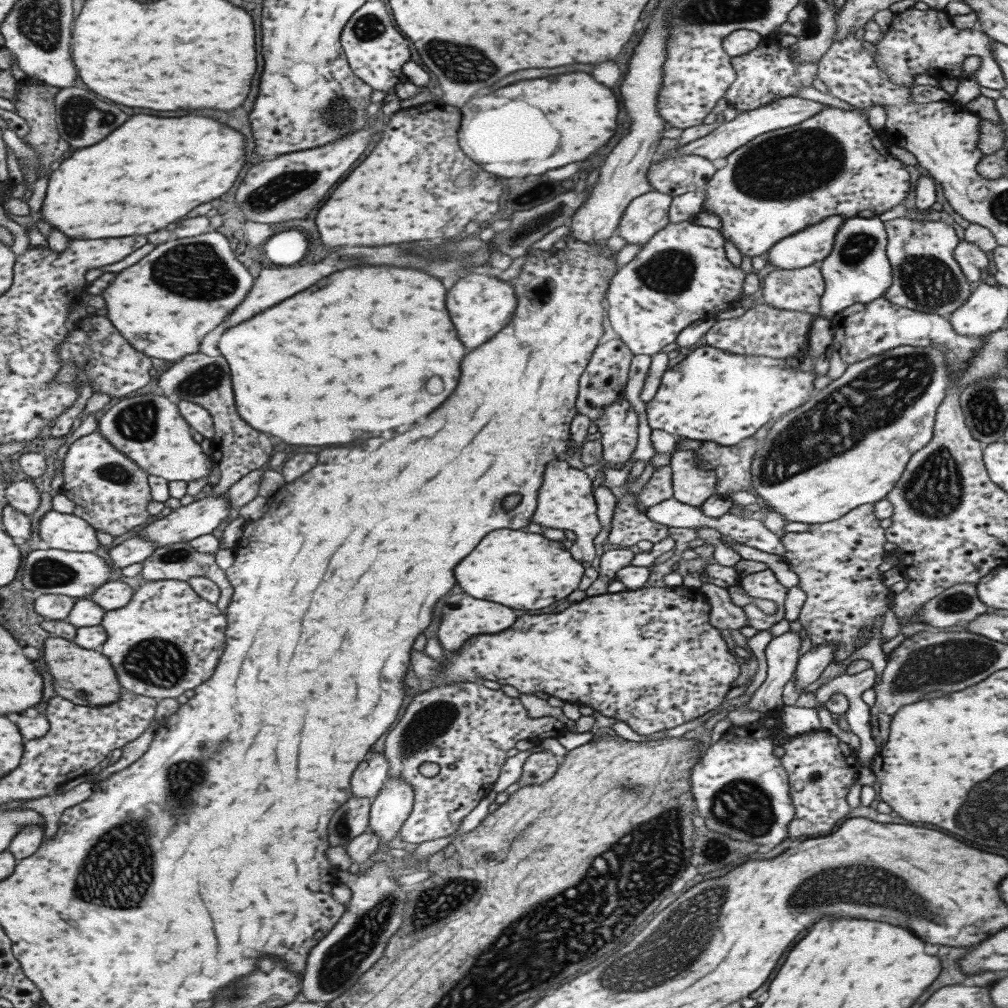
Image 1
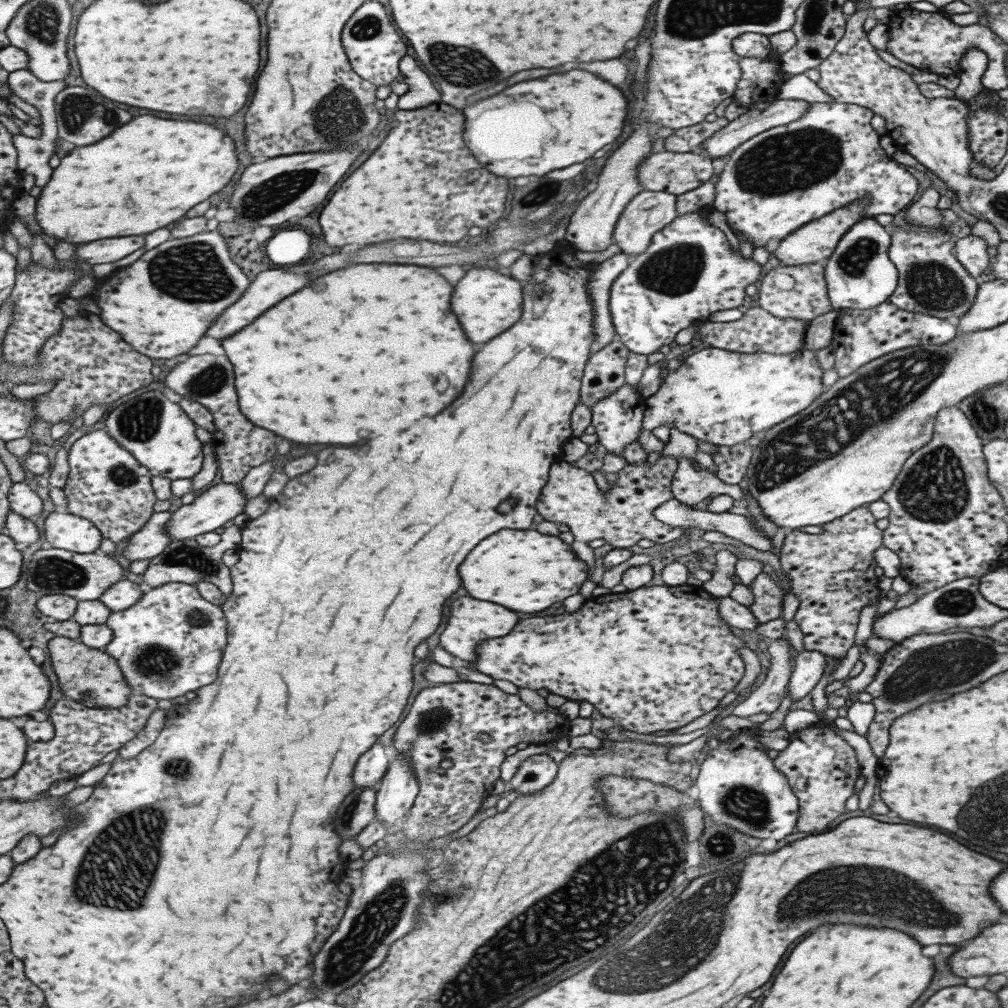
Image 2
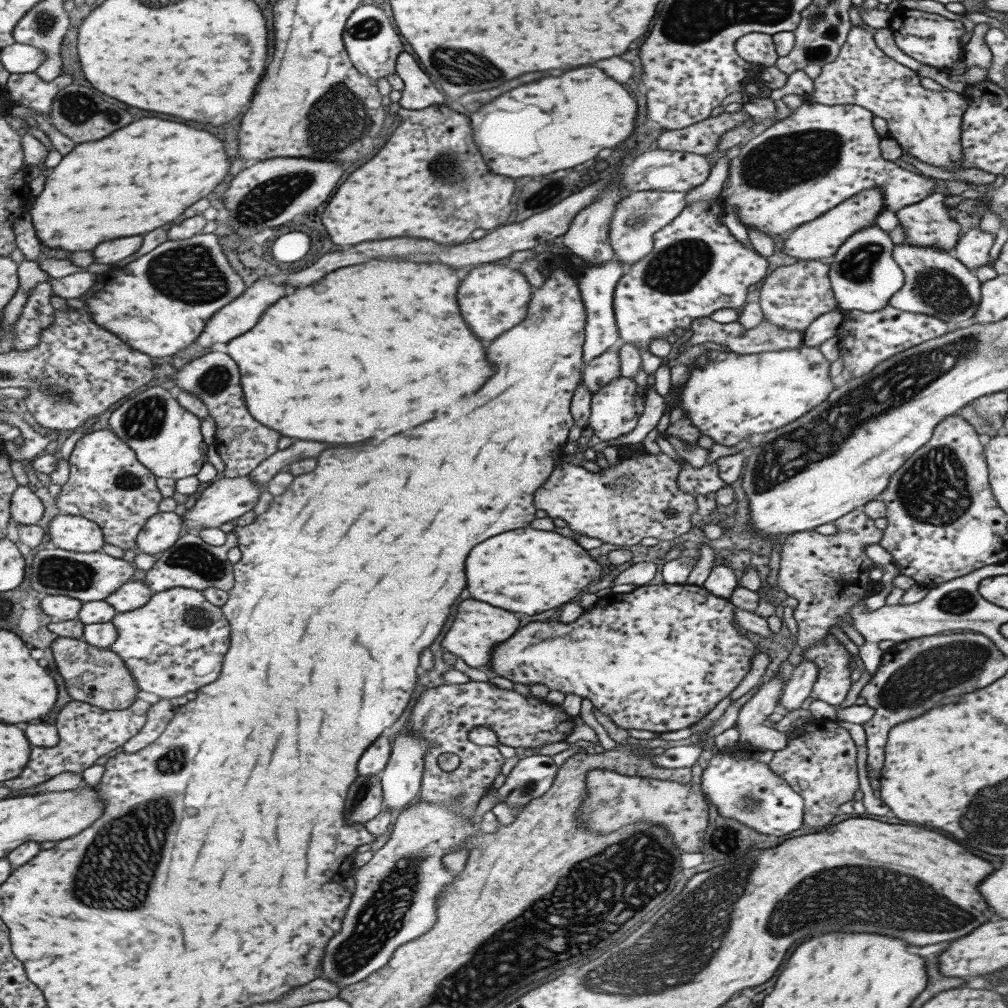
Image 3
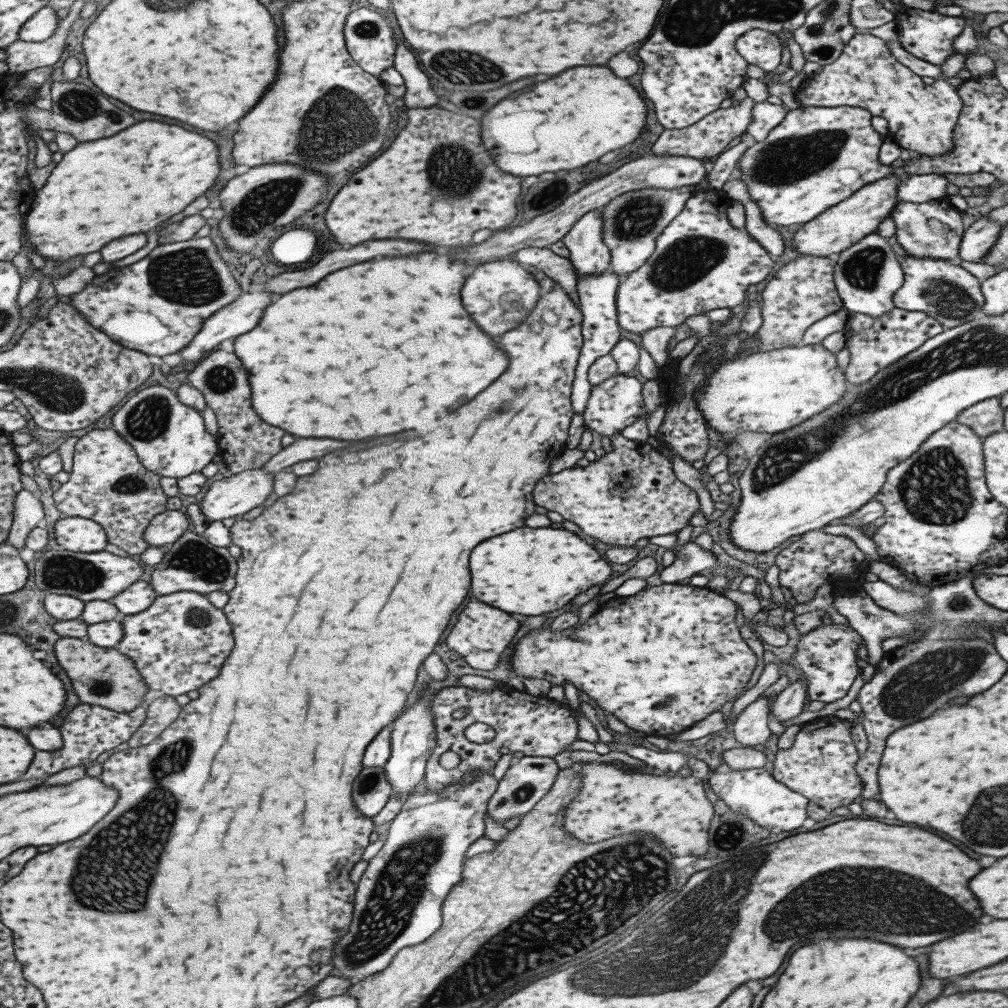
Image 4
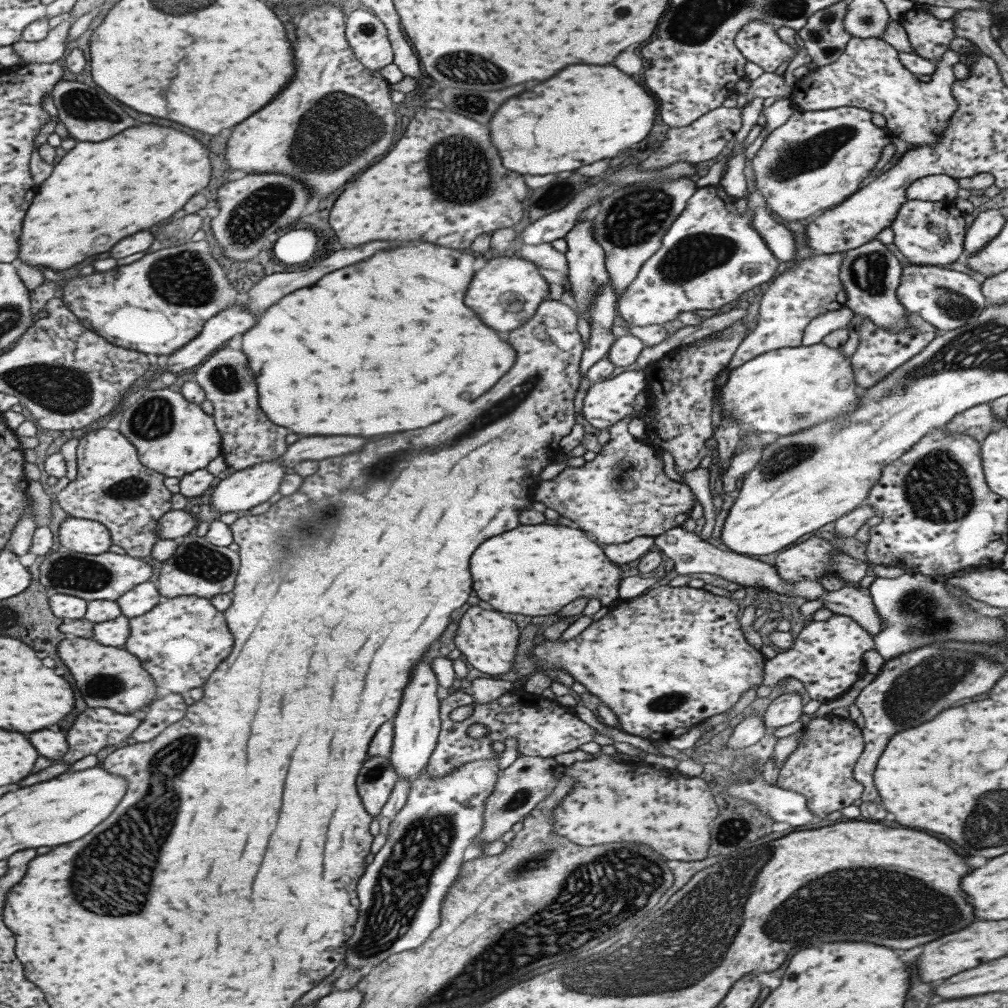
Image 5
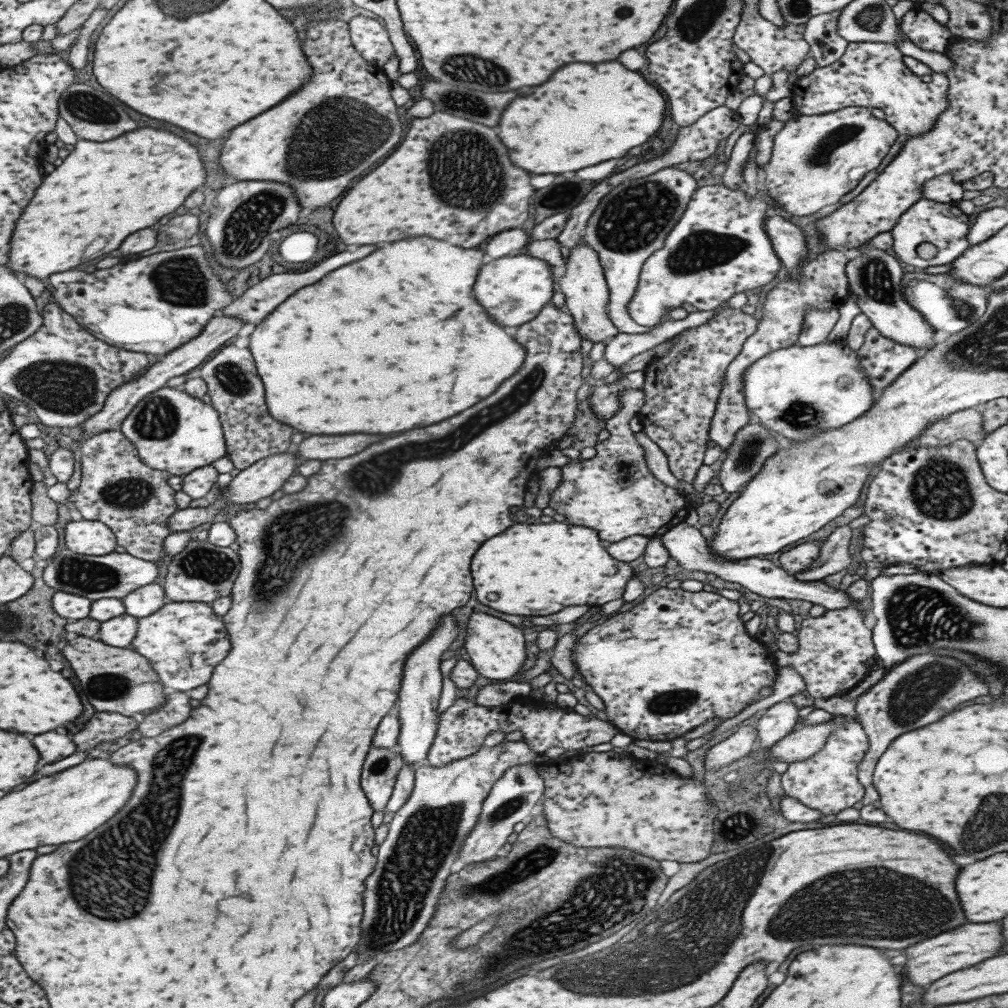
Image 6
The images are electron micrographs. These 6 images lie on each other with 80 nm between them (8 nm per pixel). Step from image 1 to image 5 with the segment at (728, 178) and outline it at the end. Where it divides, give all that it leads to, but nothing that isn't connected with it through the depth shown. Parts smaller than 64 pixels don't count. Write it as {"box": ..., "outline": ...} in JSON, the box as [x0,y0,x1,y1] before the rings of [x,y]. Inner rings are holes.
{"box":[744,106,961,220],"outline":[[[840,106],[834,109],[827,110],[814,110],[814,111],[801,111],[797,108],[792,112],[792,115],[781,125],[775,128],[775,130],[769,132],[769,134],[763,139],[760,148],[755,152],[755,156],[751,160],[747,161],[747,170],[744,173],[746,180],[752,180],[753,186],[755,186],[755,192],[761,194],[762,203],[767,204],[767,208],[777,214],[779,218],[783,220],[803,220],[807,218],[809,214],[817,212],[817,210],[823,210],[823,208],[829,208],[833,204],[839,204],[843,199],[846,199],[849,195],[852,195],[857,188],[859,183],[867,179],[871,170],[875,168],[875,163],[879,160],[881,150],[883,146],[891,143],[891,137],[893,134],[886,129],[884,126],[875,126],[871,122],[872,113],[862,108],[855,108],[854,106]],[[931,174],[917,179],[906,188],[906,200],[940,201],[956,199],[961,193],[957,181],[945,174]]]}

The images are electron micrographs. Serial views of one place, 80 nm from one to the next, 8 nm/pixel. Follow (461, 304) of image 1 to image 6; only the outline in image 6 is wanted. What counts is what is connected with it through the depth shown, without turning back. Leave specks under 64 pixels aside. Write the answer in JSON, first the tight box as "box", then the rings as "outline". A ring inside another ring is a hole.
{"box":[473,252,553,326],"outline":[[[524,252],[492,259],[479,267],[473,296],[485,308],[489,318],[501,326],[519,326],[535,318],[543,306],[551,303],[553,296],[551,266]]]}

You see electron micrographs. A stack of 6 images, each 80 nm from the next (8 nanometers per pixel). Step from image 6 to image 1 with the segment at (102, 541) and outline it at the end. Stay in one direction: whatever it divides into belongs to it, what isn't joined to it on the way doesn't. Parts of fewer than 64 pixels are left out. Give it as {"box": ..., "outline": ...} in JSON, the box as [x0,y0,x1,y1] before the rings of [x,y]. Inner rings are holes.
{"box":[39,510,99,553],"outline":[[[52,510],[41,518],[39,539],[45,541],[49,548],[91,553],[99,548],[99,540],[97,540],[97,532],[95,531],[96,529],[97,528],[94,527],[92,523],[77,516],[74,512],[71,514],[65,514],[57,512],[57,510]]]}

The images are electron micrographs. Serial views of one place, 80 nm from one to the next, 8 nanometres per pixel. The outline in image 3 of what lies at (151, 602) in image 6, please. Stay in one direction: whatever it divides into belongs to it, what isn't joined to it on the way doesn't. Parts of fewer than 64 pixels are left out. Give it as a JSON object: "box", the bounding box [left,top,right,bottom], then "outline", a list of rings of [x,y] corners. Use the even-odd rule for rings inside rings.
{"box":[106,581,154,613],"outline":[[[129,581],[110,594],[106,601],[119,613],[124,613],[144,607],[153,595],[154,592],[145,581]]]}

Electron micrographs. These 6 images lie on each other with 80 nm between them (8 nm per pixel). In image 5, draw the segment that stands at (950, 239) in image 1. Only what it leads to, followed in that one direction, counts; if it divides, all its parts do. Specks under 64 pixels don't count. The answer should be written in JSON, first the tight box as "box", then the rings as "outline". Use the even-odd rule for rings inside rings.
{"box":[896,264,987,331],"outline":[[[902,264],[896,296],[907,313],[915,313],[935,330],[943,331],[973,324],[987,306],[980,283],[971,275],[937,265]]]}

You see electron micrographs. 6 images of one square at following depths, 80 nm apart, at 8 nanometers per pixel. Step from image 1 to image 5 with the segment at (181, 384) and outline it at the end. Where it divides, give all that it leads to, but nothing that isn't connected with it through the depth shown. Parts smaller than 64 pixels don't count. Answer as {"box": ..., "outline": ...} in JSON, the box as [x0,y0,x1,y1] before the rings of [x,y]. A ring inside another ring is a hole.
{"box":[192,347,287,471],"outline":[[[225,347],[213,352],[207,360],[202,361],[199,368],[192,372],[192,378],[203,389],[204,399],[209,400],[212,404],[213,419],[215,420],[216,429],[221,434],[221,445],[224,462],[233,471],[243,470],[248,466],[274,460],[279,458],[286,449],[285,435],[287,430],[281,426],[275,426],[263,414],[263,410],[257,404],[257,390],[253,382],[253,374],[247,368],[247,359],[241,354],[241,350],[230,350]]]}

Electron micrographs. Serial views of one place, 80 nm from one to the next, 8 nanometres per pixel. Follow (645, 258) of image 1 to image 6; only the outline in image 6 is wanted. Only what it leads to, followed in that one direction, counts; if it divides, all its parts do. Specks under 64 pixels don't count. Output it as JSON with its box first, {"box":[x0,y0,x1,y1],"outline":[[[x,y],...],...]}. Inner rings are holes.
{"box":[627,184,781,330],"outline":[[[722,184],[706,185],[695,189],[681,218],[665,236],[663,246],[654,250],[641,265],[637,288],[631,300],[627,302],[627,315],[644,330],[659,324],[667,315],[667,309],[682,307],[683,304],[697,311],[714,310],[727,302],[732,295],[746,290],[760,288],[769,283],[781,268],[771,243],[763,230],[763,221],[767,218],[769,204],[753,197],[743,197],[743,191],[729,190]]]}

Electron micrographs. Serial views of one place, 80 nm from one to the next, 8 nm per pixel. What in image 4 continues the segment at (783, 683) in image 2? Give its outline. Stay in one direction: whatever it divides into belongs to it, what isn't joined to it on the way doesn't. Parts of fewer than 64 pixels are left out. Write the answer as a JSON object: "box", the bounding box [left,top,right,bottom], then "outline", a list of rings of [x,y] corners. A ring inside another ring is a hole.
{"box":[732,695,771,747],"outline":[[[759,695],[736,716],[732,724],[735,742],[743,747],[752,747],[755,744],[763,745],[769,740],[771,732],[767,727],[767,718],[770,708],[767,704],[767,696]]]}

